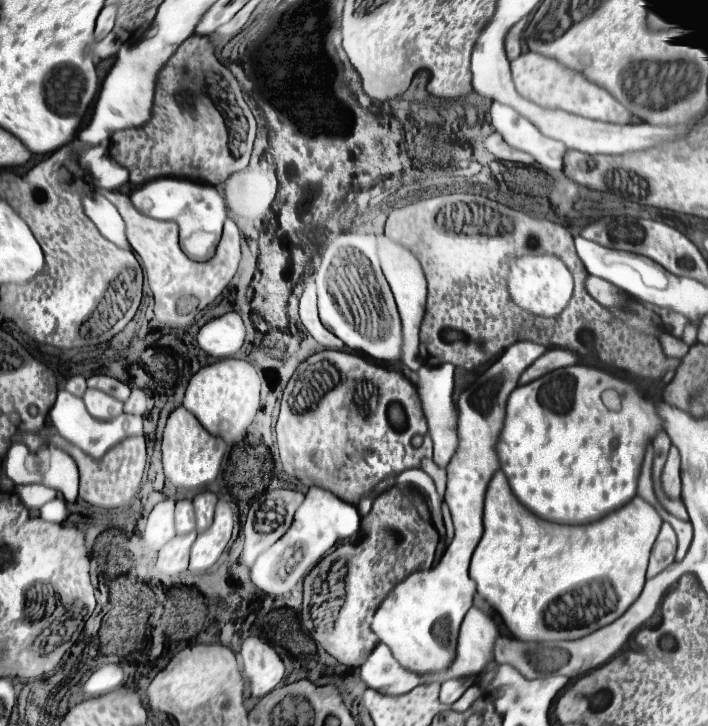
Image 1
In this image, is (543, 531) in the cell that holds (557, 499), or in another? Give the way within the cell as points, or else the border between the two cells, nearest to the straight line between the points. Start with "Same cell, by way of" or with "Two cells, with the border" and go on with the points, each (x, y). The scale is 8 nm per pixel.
Two cells, with the border (507, 478), (509, 487), (518, 499), (518, 502), (533, 515), (548, 522), (563, 525), (586, 525), (600, 520), (600, 518), (607, 516), (611, 512)

